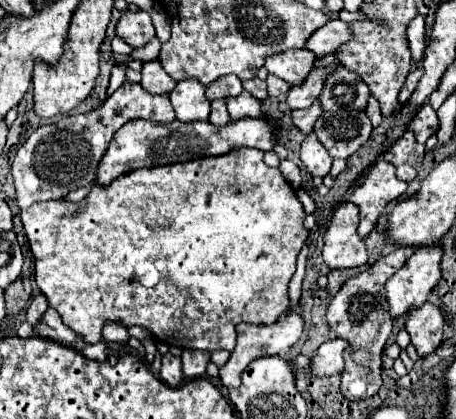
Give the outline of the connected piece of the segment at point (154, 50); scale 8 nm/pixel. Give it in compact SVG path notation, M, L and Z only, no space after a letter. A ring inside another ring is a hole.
M155 37L147 45L141 48L136 48L128 55L128 61L132 59L141 59L144 62L155 60L158 58L162 44Z

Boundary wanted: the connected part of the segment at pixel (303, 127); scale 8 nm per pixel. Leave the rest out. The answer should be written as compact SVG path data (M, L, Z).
M312 103L306 109L296 109L292 111L292 121L294 125L302 131L302 133L312 133L316 119L322 115L322 105L320 103Z

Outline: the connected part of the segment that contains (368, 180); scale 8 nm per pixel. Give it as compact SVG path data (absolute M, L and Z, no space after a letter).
M384 159L376 161L370 169L366 169L362 177L364 183L350 189L350 201L360 209L358 235L366 239L378 223L378 217L384 213L384 207L390 201L398 199L408 185L396 177L396 167L392 163L386 163Z

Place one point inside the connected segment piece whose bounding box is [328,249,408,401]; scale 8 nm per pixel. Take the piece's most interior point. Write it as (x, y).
(358, 314)

